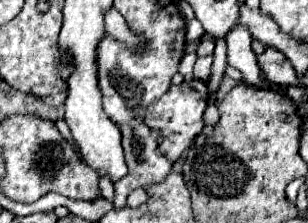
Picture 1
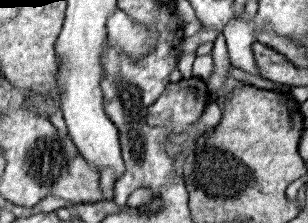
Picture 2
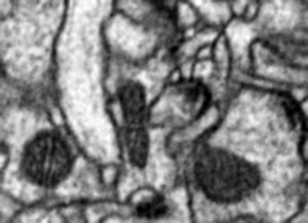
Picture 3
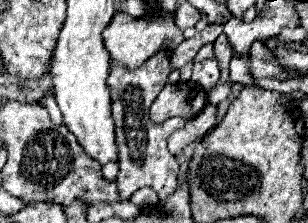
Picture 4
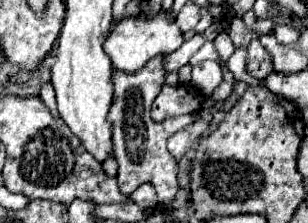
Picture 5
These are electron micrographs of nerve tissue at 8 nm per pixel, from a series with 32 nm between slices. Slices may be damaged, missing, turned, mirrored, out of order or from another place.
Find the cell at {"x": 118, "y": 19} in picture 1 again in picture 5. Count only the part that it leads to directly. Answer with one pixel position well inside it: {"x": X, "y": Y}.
{"x": 132, "y": 43}

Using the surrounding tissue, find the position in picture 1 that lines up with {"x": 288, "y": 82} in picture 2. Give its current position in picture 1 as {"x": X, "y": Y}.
{"x": 285, "y": 82}

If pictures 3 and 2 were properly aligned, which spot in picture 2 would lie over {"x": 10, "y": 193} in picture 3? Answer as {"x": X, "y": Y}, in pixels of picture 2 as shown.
{"x": 10, "y": 196}

